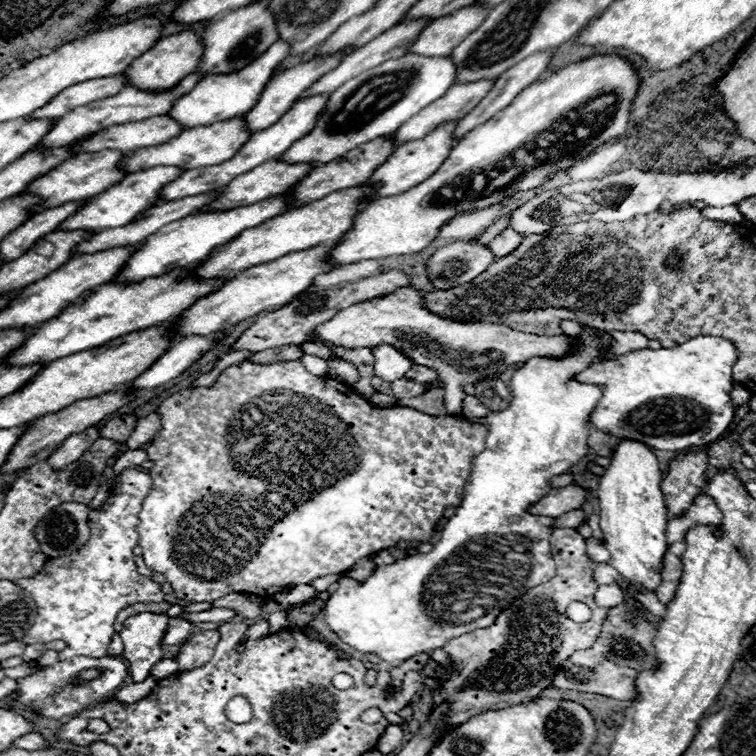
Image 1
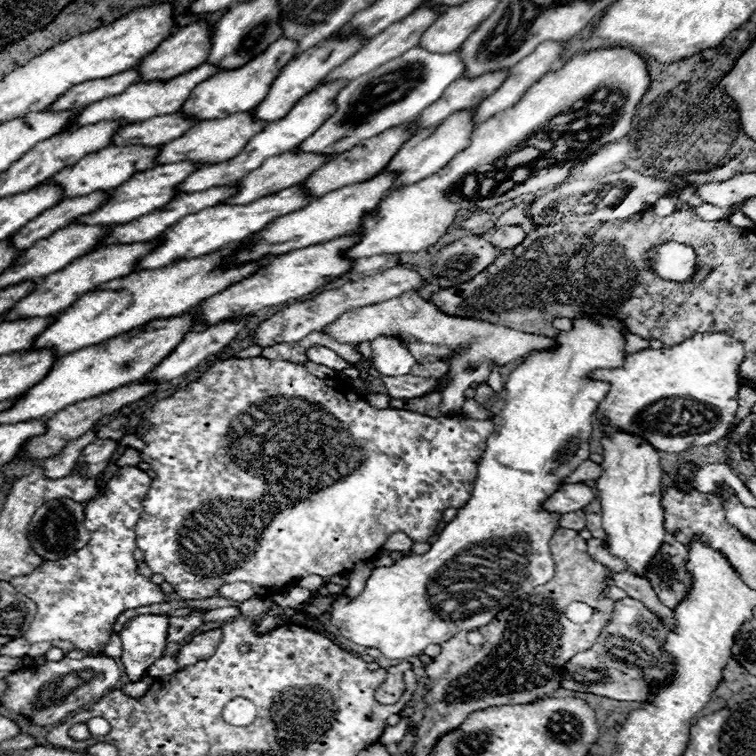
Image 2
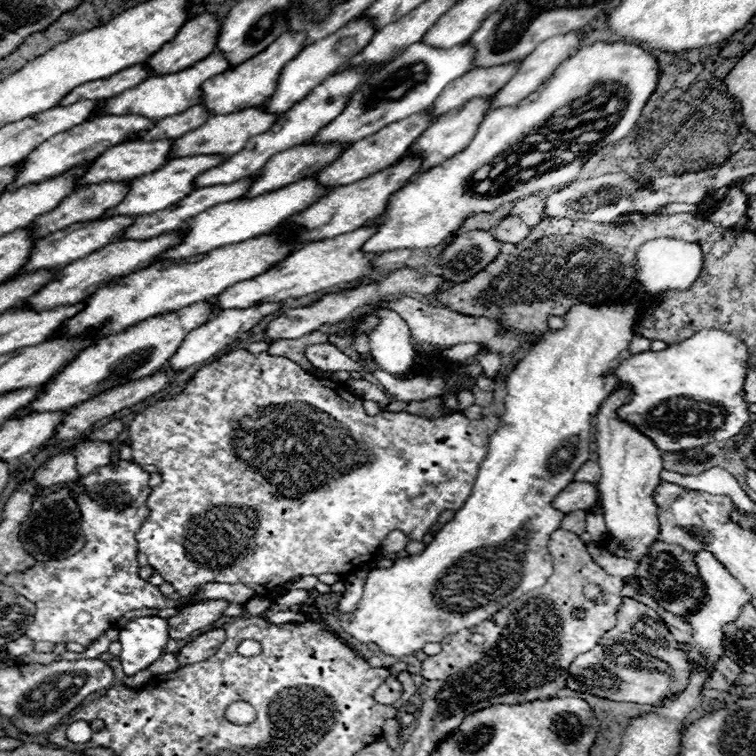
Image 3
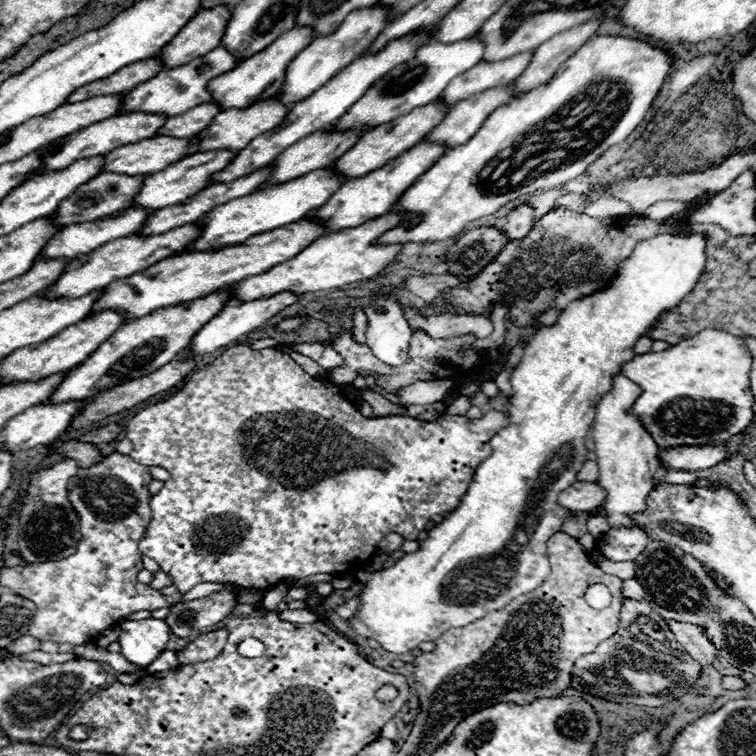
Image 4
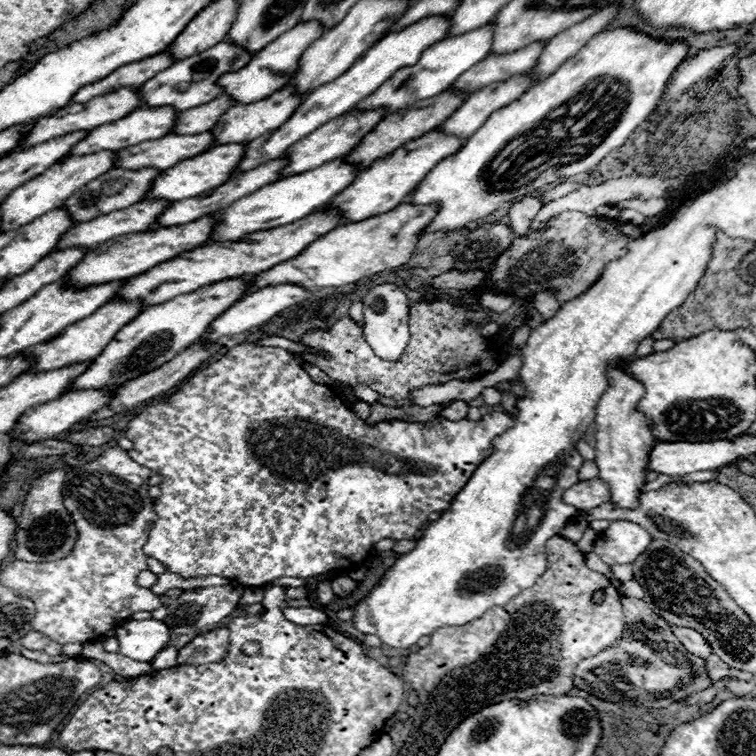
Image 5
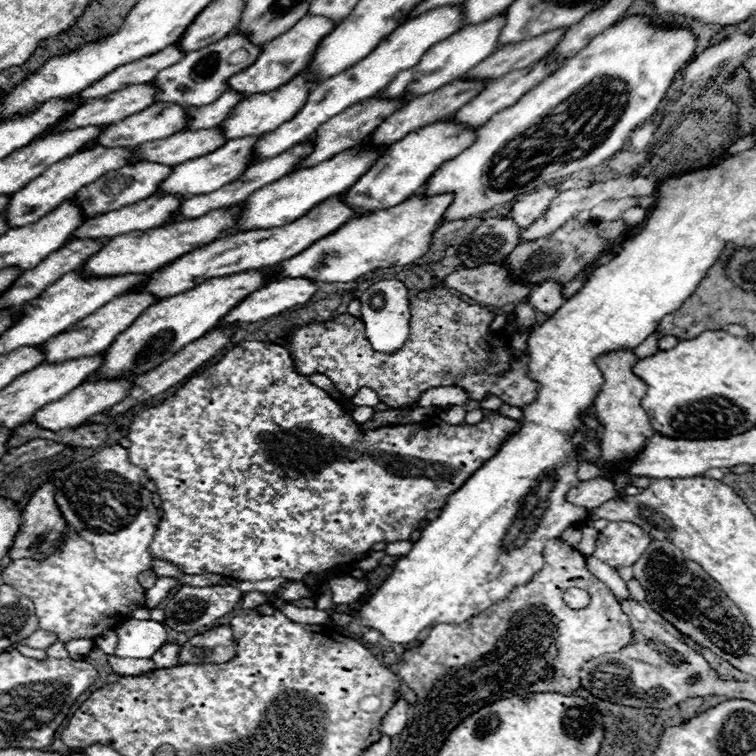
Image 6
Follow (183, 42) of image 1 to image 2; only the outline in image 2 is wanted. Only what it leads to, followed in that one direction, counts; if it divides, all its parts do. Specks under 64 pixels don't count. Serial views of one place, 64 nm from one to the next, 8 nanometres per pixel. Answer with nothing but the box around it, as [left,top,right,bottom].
[136,20,210,82]

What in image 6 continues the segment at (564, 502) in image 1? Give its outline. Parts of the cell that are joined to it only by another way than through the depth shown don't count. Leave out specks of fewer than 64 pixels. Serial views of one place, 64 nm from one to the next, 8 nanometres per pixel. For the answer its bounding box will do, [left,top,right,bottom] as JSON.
[566,476,616,510]

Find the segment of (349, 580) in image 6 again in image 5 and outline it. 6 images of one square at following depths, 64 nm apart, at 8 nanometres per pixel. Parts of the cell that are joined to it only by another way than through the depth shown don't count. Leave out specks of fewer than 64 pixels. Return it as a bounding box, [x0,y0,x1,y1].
[332,576,356,596]

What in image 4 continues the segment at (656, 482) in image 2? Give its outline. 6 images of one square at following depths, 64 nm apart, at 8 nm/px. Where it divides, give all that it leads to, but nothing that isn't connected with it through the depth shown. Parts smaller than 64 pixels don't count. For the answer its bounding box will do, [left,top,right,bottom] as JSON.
[592,374,662,528]

